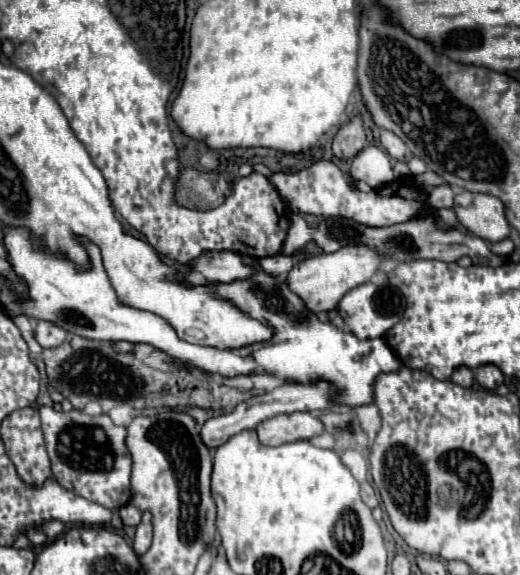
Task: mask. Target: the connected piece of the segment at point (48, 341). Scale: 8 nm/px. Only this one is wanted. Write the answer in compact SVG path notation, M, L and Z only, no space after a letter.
M39 321L35 325L35 335L37 335L39 345L45 347L45 349L49 349L49 347L61 345L67 333L63 329L59 329L57 325L51 325L51 321Z

